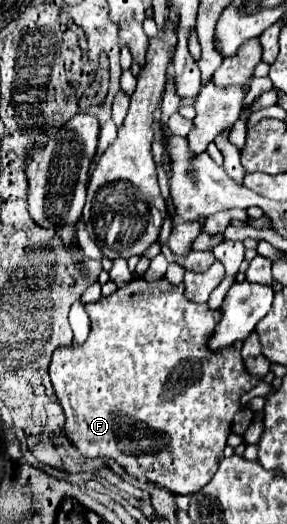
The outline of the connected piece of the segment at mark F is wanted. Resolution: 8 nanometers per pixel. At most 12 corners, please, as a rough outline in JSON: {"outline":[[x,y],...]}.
{"outline":[[136,278],[48,374],[86,458],[206,486],[262,382],[220,310]]}

